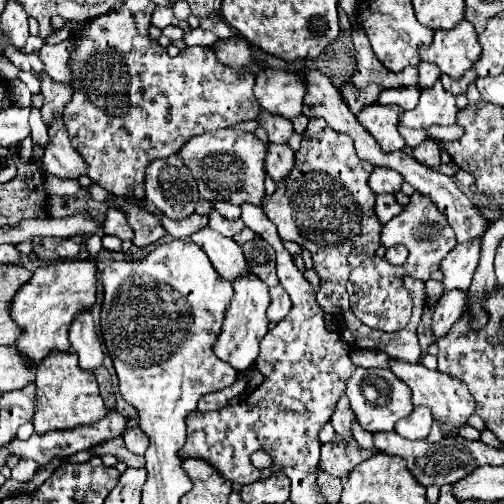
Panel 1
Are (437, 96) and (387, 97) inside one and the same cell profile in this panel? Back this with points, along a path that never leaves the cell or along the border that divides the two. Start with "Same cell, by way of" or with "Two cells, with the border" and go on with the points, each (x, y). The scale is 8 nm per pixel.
Two cells, with the border (403, 111), (412, 110), (412, 108), (415, 108), (418, 105), (421, 91)

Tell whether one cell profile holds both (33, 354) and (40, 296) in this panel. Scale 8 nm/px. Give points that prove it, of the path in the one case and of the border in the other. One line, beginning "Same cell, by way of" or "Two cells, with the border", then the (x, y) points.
Same cell, by way of (33, 325)

